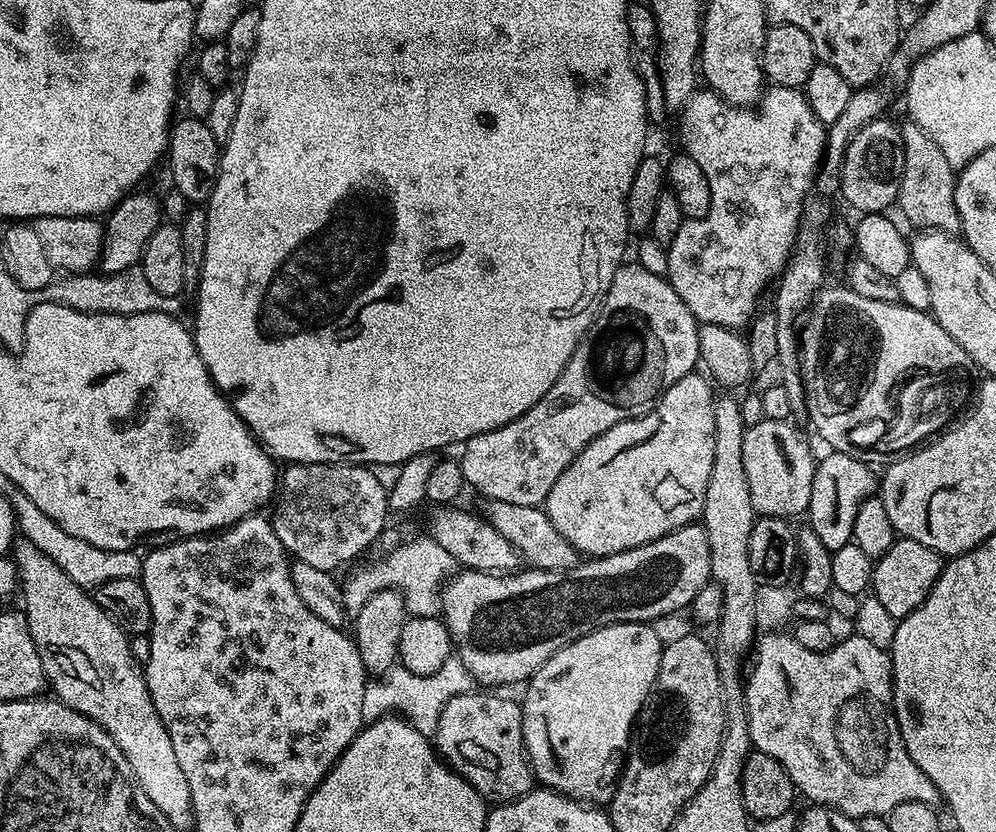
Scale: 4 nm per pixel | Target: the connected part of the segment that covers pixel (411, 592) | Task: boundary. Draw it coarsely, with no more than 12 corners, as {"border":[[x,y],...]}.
{"border":[[430,536],[401,543],[342,586],[354,618],[383,589],[432,617],[454,563]]}

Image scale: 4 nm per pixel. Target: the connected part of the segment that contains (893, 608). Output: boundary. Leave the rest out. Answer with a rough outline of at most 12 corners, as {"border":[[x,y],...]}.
{"border":[[900,538],[873,563],[874,598],[899,622],[922,606],[944,566]]}

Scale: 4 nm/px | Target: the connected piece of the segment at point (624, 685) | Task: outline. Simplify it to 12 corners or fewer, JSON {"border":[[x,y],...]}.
{"border":[[651,623],[611,624],[527,681],[543,787],[611,801],[658,674]]}

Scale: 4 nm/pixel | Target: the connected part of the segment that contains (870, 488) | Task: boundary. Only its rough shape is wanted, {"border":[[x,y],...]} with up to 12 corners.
{"border":[[829,451],[806,513],[834,553],[852,543],[858,506],[878,488],[869,465]]}

